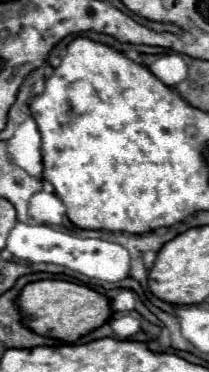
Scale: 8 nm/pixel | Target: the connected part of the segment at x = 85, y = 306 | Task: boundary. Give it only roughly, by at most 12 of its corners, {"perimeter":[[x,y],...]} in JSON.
{"perimeter":[[38,280],[20,292],[26,326],[64,342],[106,324],[96,290]]}

